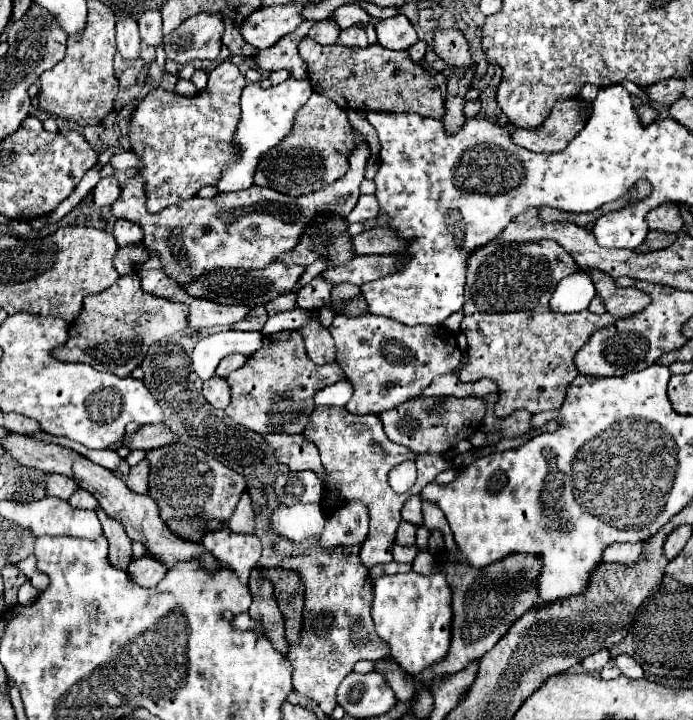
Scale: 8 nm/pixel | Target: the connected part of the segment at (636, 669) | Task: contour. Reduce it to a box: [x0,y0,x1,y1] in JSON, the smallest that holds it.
[613,655,643,679]

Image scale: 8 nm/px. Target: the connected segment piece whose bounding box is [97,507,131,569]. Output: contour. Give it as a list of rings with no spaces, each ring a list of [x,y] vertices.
[[[101,507],[97,509],[97,515],[99,515],[99,521],[103,525],[103,533],[109,541],[109,561],[115,567],[127,569],[127,565],[131,561],[131,539],[127,537],[121,523],[113,521]]]

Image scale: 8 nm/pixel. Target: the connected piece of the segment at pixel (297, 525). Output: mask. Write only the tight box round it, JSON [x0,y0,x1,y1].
[271,503,325,543]

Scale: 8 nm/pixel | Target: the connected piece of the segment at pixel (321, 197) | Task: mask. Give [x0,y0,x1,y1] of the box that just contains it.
[111,143,369,287]

